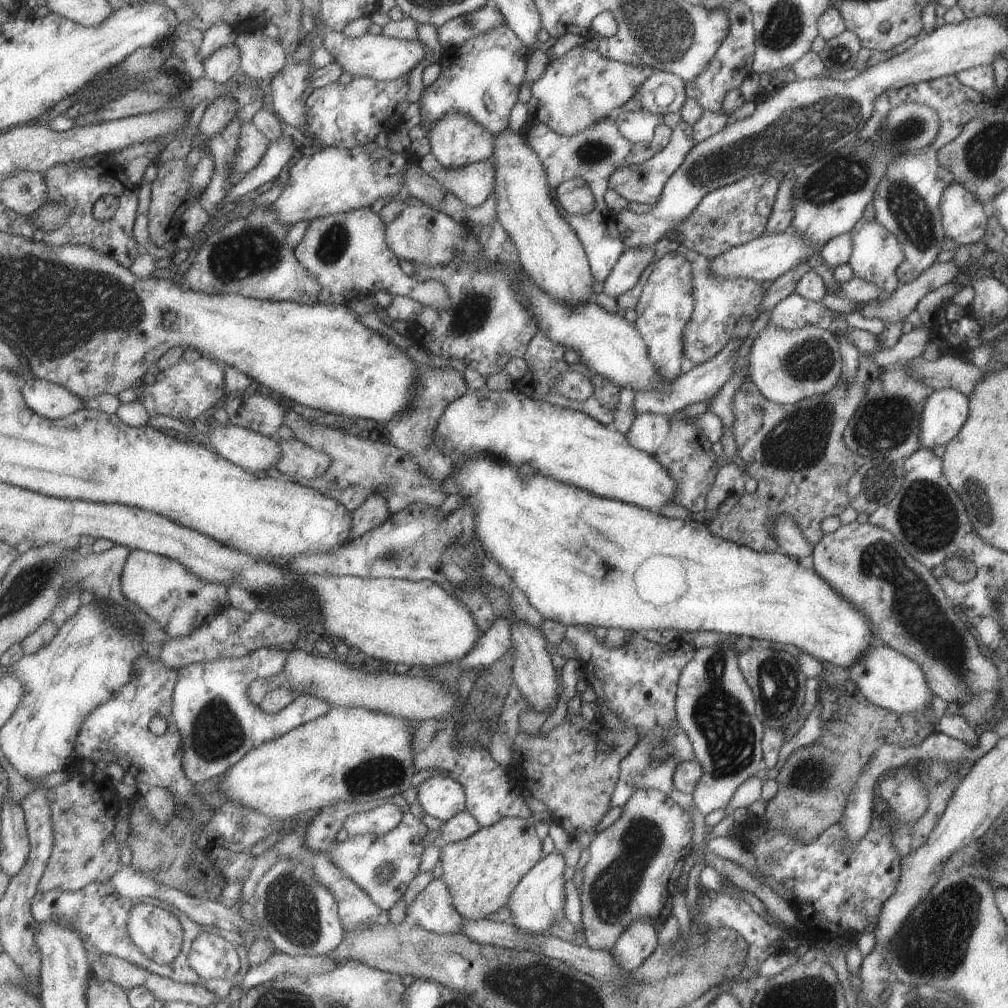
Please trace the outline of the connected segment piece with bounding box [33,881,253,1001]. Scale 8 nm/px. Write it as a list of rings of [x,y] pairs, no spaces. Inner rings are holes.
[[[102,881],[93,882],[84,890],[76,892],[62,891],[60,889],[50,892],[40,891],[38,896],[33,900],[33,911],[40,923],[48,922],[55,918],[63,918],[63,921],[72,921],[75,927],[83,934],[92,957],[103,954],[113,954],[125,958],[138,966],[142,966],[142,968],[146,970],[151,970],[153,973],[162,975],[163,977],[170,977],[183,983],[200,984],[203,981],[201,974],[191,965],[190,960],[194,943],[200,934],[203,932],[211,932],[225,936],[228,940],[237,944],[241,952],[243,967],[233,979],[210,979],[208,981],[206,988],[212,991],[213,998],[218,1001],[227,1000],[228,996],[232,994],[234,986],[238,986],[238,984],[242,985],[246,982],[246,980],[248,980],[247,974],[253,967],[251,958],[249,957],[251,955],[251,948],[248,948],[248,944],[246,944],[244,935],[241,932],[229,931],[217,926],[202,925],[196,922],[189,914],[180,910],[176,905],[161,901],[156,897],[138,898],[138,900],[135,900],[132,897],[124,896],[121,892],[118,892],[118,889],[112,881],[107,883]],[[142,900],[149,903],[150,906],[158,905],[159,907],[164,907],[166,910],[173,912],[184,923],[185,931],[187,932],[185,947],[183,953],[178,957],[175,963],[162,965],[156,962],[154,959],[151,959],[150,955],[147,955],[146,951],[143,951],[142,947],[133,939],[129,929],[129,922],[133,908]]]

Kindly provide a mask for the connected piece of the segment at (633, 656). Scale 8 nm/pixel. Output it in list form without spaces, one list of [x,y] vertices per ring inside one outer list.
[[[572,625],[566,632],[566,638],[575,642],[580,649],[580,662],[584,663],[584,670],[599,702],[604,702],[620,720],[634,727],[639,740],[655,726],[668,729],[678,727],[675,698],[679,676],[691,658],[694,658],[696,649],[682,638],[660,646],[648,641],[641,632],[633,632],[631,641],[621,649],[610,649],[601,640],[596,640],[597,636],[591,628]]]

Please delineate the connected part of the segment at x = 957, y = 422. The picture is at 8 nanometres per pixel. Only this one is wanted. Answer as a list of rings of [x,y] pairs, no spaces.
[[[956,389],[932,392],[922,407],[918,438],[922,447],[947,445],[960,432],[970,410],[969,398]]]

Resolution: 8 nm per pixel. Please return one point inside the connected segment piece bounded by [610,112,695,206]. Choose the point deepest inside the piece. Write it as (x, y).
(643, 182)

